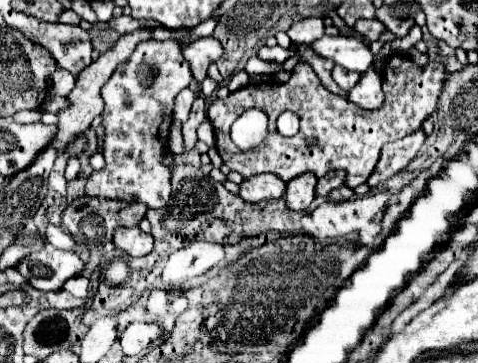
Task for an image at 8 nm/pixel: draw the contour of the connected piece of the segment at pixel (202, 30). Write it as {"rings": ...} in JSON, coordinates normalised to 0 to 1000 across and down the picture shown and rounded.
{"rings":[[[437,47],[433,58],[425,58],[425,63],[416,63],[412,74],[404,74],[404,91],[412,91],[412,102],[433,102],[433,96],[446,91],[450,69],[454,69],[450,47]]]}

